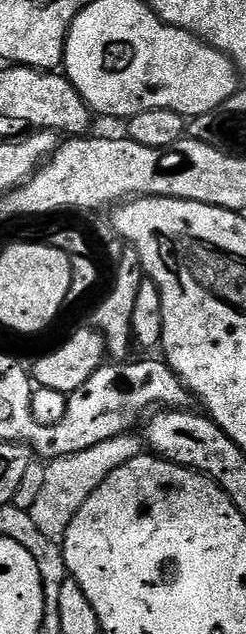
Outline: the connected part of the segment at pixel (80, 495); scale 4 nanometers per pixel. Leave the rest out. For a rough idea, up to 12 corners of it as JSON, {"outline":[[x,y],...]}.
{"outline":[[137,432],[55,457],[29,513],[61,539],[88,495],[143,456]]}

